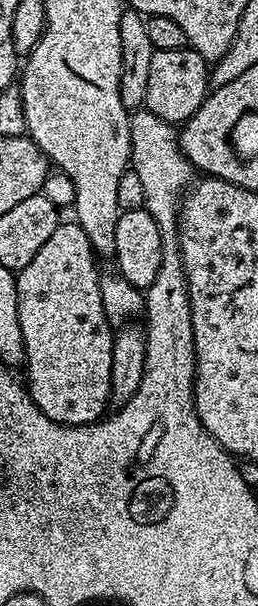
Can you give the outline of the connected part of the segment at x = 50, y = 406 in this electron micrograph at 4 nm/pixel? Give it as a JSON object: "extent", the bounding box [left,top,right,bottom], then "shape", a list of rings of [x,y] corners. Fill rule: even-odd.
{"extent":[16,220,114,426],"shape":[[[64,220],[61,221],[58,228],[54,228],[54,233],[50,235],[50,240],[46,240],[46,244],[42,244],[42,248],[38,251],[38,256],[34,256],[34,260],[30,260],[30,264],[26,264],[26,268],[22,268],[16,274],[18,320],[22,320],[22,340],[24,341],[23,365],[25,367],[28,366],[28,378],[26,377],[28,395],[32,397],[34,404],[38,404],[41,412],[46,416],[50,416],[50,420],[54,420],[63,426],[90,426],[101,421],[106,414],[104,409],[109,409],[110,399],[112,397],[110,360],[112,359],[114,330],[113,327],[109,326],[106,320],[106,312],[102,308],[100,270],[98,269],[98,265],[96,266],[97,258],[98,255],[90,244],[90,236],[86,236],[86,232],[82,232],[82,228],[74,220]]]}

